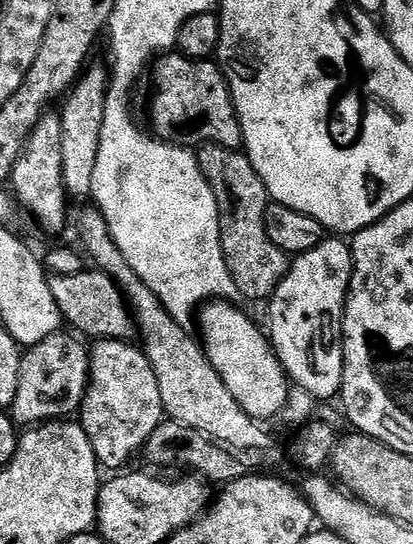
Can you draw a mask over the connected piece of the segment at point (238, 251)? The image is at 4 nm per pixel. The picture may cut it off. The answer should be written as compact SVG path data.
M203 145L197 151L198 167L208 180L216 196L220 216L220 244L228 272L236 284L239 295L258 302L268 300L290 270L291 259L272 240L264 228L266 207L272 199L266 193L264 180L252 168L250 159L242 150L229 150L223 146Z

